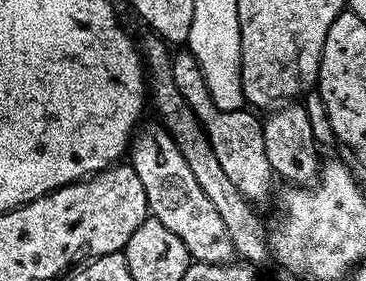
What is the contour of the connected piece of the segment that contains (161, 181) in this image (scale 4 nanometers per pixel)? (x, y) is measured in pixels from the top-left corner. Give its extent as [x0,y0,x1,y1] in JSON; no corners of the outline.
[130,123,234,265]

